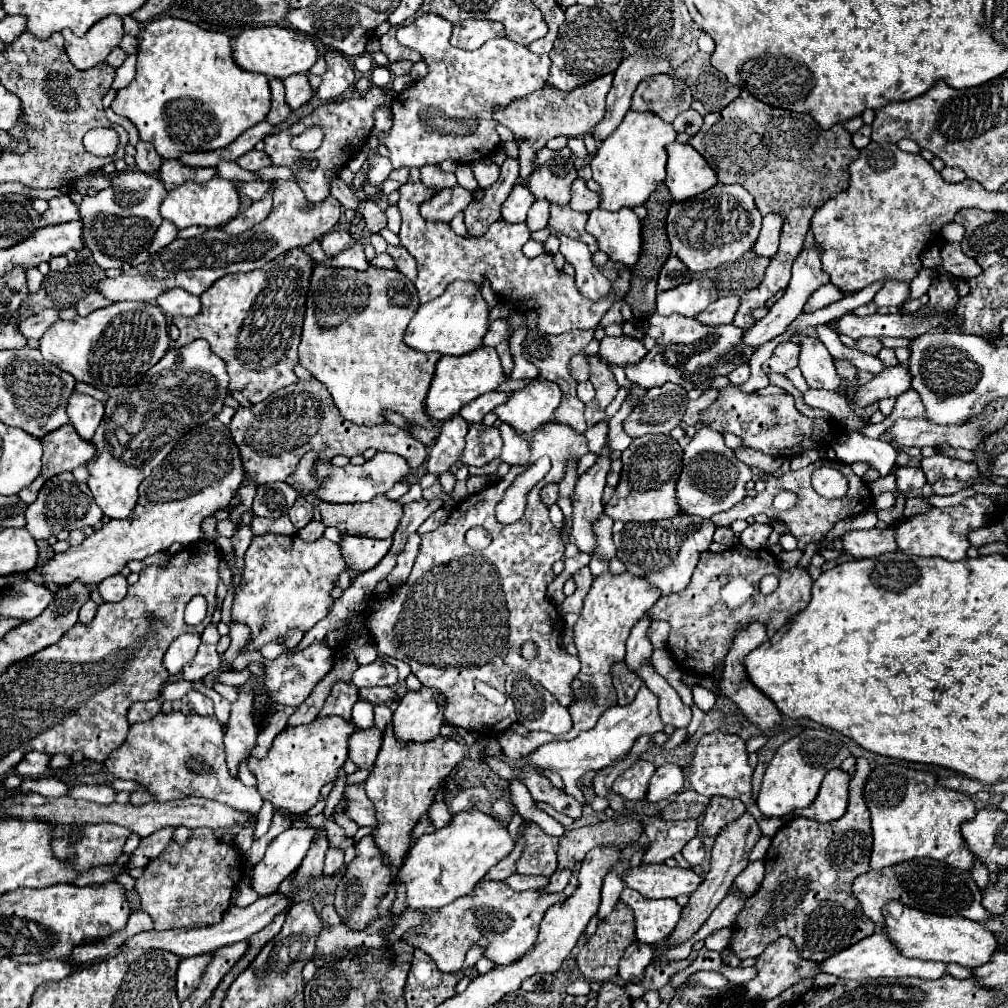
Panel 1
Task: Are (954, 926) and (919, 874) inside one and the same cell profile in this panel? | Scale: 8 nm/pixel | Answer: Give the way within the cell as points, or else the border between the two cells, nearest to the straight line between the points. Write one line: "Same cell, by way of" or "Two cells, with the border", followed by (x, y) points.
Two cells, with the border (890, 901), (901, 900), (906, 906), (914, 907), (919, 909), (919, 911), (944, 916), (961, 916), (983, 924)

